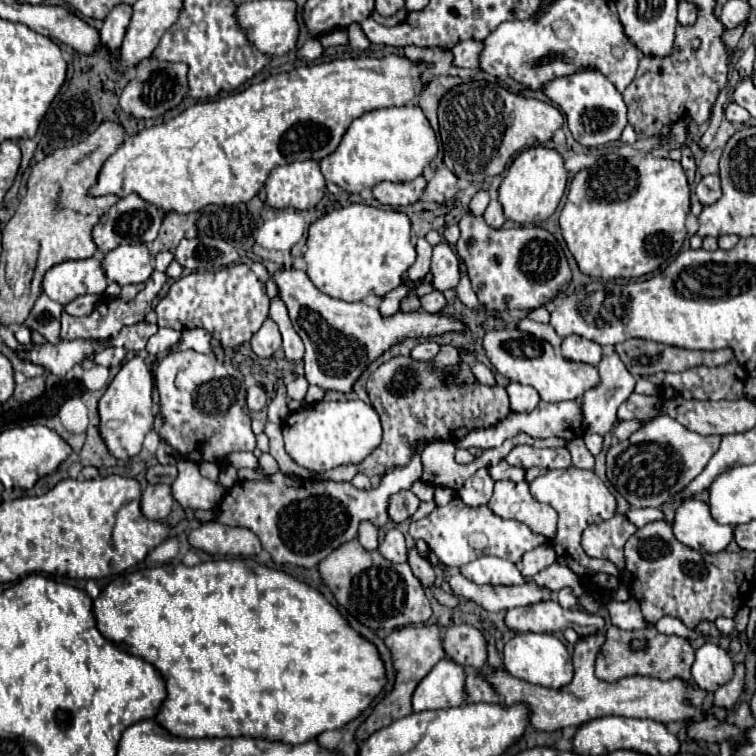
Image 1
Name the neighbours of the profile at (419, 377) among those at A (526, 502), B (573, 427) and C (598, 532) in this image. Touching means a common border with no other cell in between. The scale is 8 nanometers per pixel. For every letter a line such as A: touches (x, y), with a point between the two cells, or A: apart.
A: apart
B: touches (484, 427)
C: apart

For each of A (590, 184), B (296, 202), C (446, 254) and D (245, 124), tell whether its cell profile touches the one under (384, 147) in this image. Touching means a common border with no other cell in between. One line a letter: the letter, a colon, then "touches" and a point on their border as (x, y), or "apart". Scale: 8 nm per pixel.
A: apart
B: touches (322, 172)
C: apart
D: touches (359, 117)

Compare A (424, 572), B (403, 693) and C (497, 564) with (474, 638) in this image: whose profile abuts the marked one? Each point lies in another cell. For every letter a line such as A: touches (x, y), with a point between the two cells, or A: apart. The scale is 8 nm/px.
A: apart
B: touches (441, 643)
C: apart

